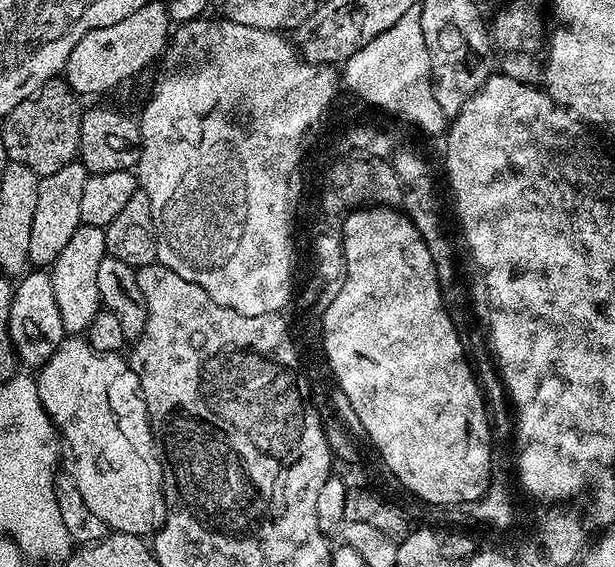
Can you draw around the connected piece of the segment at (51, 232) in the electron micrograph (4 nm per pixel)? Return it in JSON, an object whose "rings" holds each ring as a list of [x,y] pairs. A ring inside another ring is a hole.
{"rings":[[[79,161],[63,165],[59,173],[40,176],[39,201],[35,205],[35,217],[31,220],[31,245],[27,248],[30,264],[34,268],[52,268],[67,241],[71,241],[75,229],[82,227],[79,201],[83,198],[83,185],[87,185],[89,176]]]}

